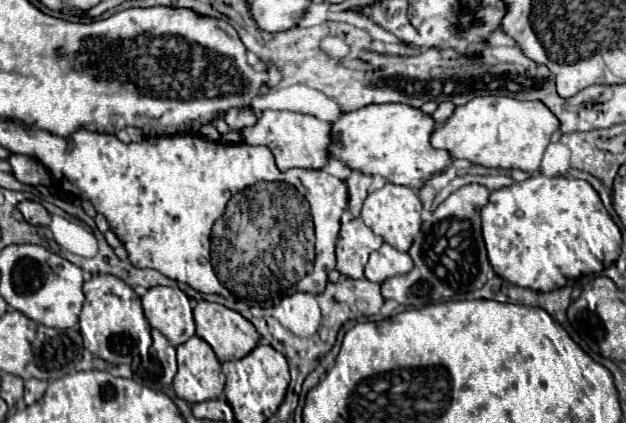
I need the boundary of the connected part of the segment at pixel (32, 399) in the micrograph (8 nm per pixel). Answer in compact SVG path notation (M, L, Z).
M31 378L31 380L27 380L24 384L24 401L26 406L31 406L35 404L35 402L39 401L39 398L43 398L43 394L45 394L45 390L47 390L47 382L43 382L43 380L39 380L39 378Z

